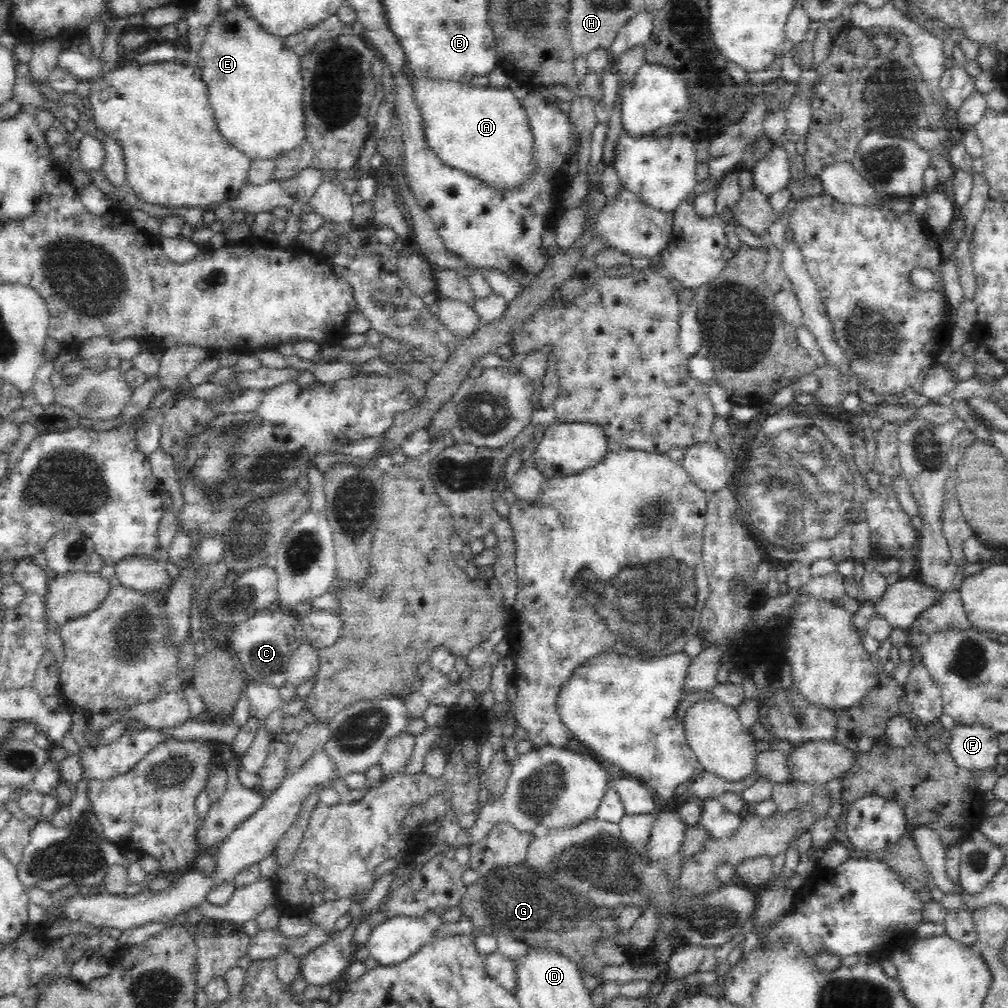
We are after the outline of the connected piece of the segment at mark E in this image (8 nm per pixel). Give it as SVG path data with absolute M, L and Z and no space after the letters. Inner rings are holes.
M239 6L226 9L224 16L210 24L202 44L199 69L209 89L216 131L230 147L242 152L246 159L278 160L289 152L300 150L306 138L306 116L303 112L301 56L290 49L282 37L261 30Z

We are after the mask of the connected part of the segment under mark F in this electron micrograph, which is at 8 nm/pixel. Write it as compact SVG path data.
M979 723L956 724L950 728L950 740L944 747L956 766L980 771L996 764L995 759L1000 752L997 735Z

